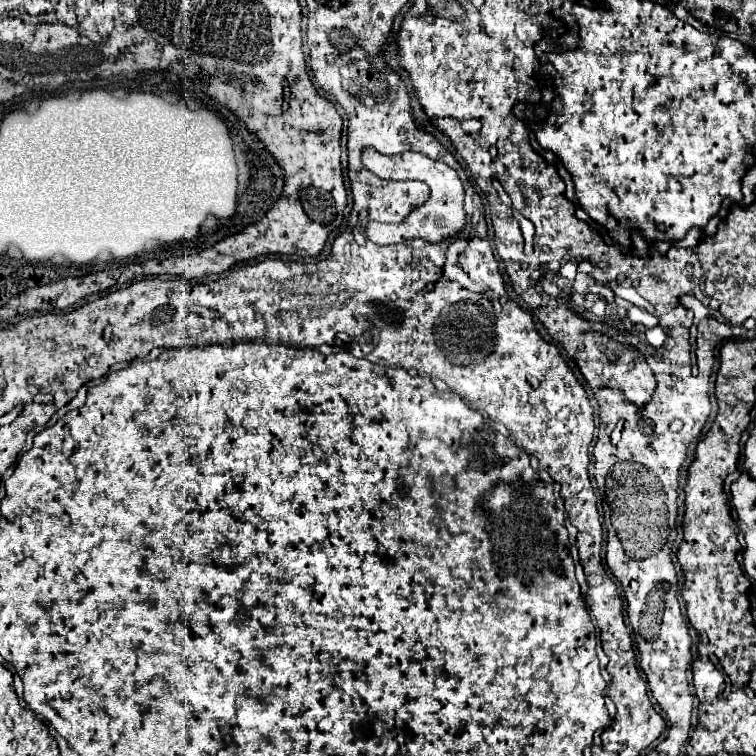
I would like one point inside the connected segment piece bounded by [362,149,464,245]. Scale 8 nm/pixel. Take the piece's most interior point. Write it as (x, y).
(443, 216)

